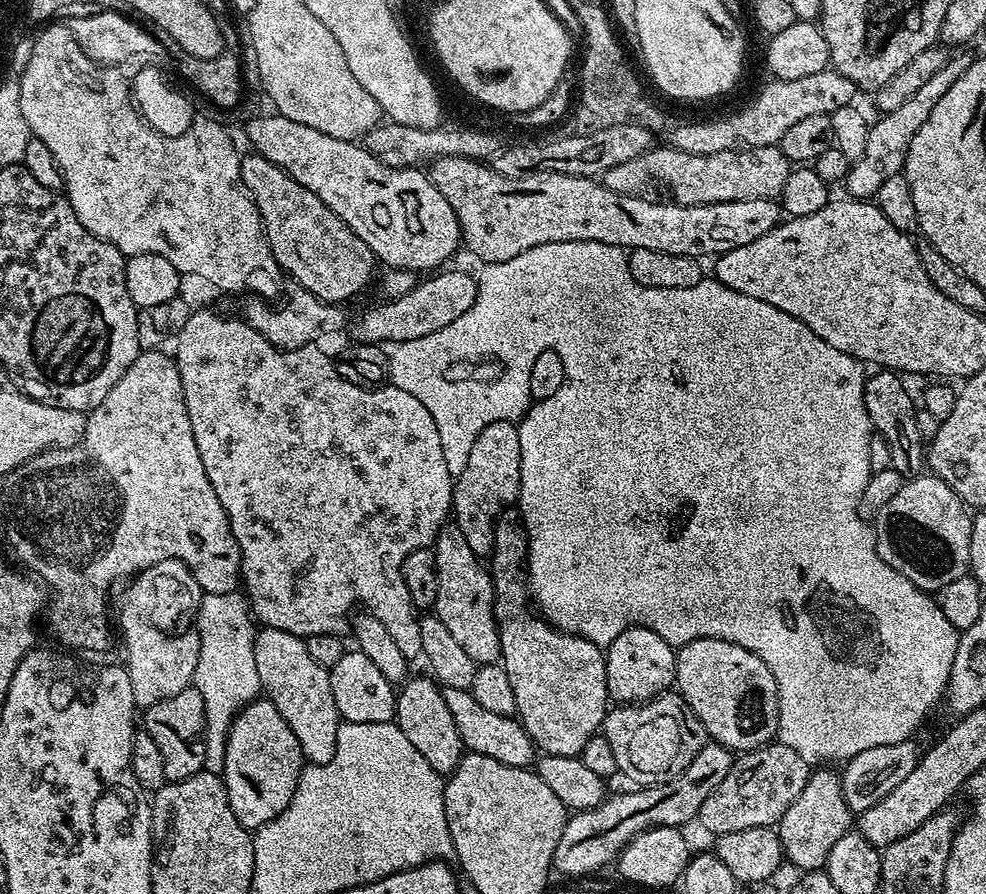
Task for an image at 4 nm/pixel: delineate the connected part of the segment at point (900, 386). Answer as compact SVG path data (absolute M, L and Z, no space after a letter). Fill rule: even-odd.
M876 370L864 381L864 401L866 414L872 423L872 431L883 438L890 449L890 462L898 474L905 478L921 475L926 464L926 442L919 436L917 419L917 401L912 401L908 388L901 377L891 370Z

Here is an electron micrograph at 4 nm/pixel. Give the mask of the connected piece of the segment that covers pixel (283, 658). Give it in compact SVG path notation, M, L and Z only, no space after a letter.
M261 627L254 638L254 662L258 669L261 693L276 707L278 714L286 718L286 726L294 730L294 738L298 738L298 746L302 750L305 761L310 764L330 762L338 746L338 730L342 721L338 714L338 706L334 706L334 690L330 690L329 669L318 666L318 662L310 658L310 650L306 650L301 637L286 634L286 630L266 627Z

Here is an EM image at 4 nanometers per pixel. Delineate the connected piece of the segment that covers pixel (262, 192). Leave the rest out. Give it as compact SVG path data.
M255 154L241 155L240 162L241 180L261 214L269 250L283 275L292 276L293 285L310 290L326 304L343 305L344 300L354 299L371 282L372 271L378 268L366 242L318 194L310 194L306 186L294 182L274 162Z

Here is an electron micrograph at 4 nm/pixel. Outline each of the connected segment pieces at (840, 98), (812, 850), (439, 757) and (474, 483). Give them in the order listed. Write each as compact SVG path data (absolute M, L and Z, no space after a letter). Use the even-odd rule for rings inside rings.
M831 66L823 68L818 74L809 74L807 78L772 78L769 81L745 108L729 116L716 116L713 120L692 120L689 124L678 125L672 132L671 147L686 154L722 154L733 151L737 146L776 146L782 134L786 134L794 122L807 118L809 114L831 114L839 108L847 108L858 95L856 84Z
M817 767L809 775L806 788L802 790L802 794L798 794L798 798L794 798L790 810L782 814L778 825L784 860L804 872L823 869L827 865L834 842L838 842L842 834L851 832L854 828L854 813L846 806L846 798L840 785L840 772L831 772L828 768L831 767Z
M427 675L416 676L404 681L396 693L395 724L400 727L407 740L434 766L434 770L441 774L451 774L458 766L458 762L466 754L462 738L458 734L458 726L454 722L454 714L446 707L446 700L441 685Z
M490 422L482 434L478 434L474 446L470 449L470 458L462 469L462 474L455 477L452 486L452 511L454 523L458 530L462 530L470 550L481 558L492 555L494 546L494 530L496 520L507 508L513 507L520 499L520 467L522 466L522 446L520 445L520 430L513 422Z

